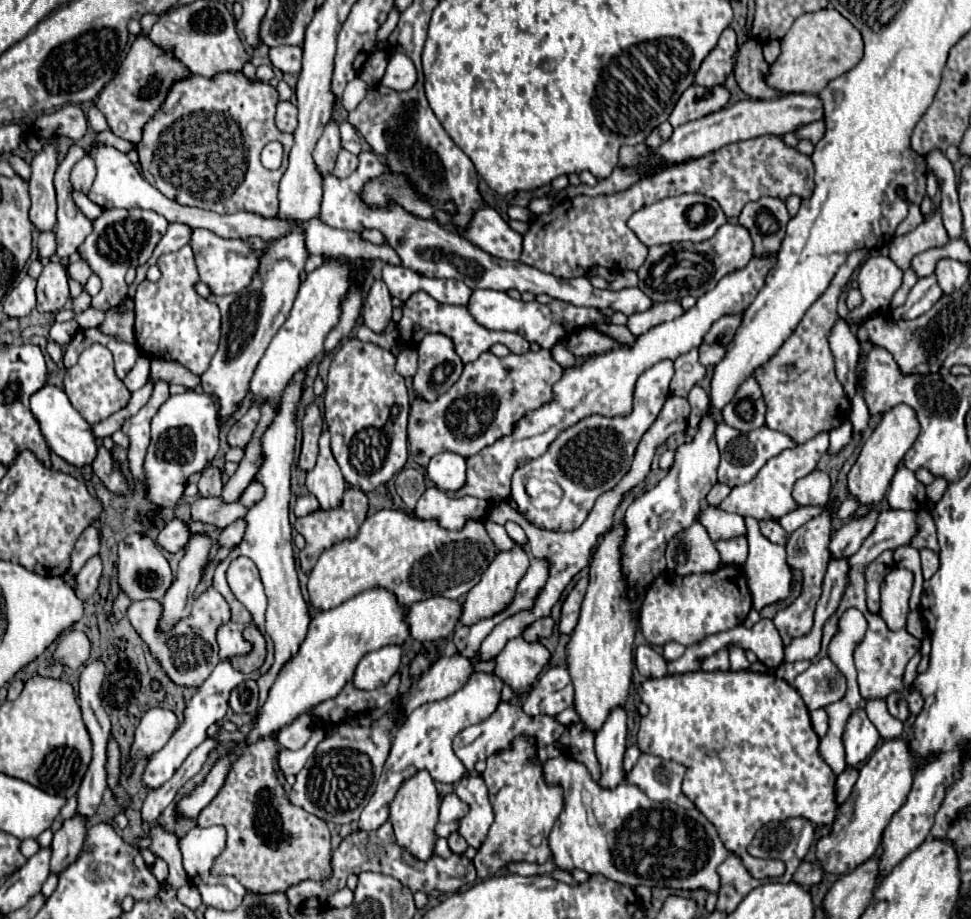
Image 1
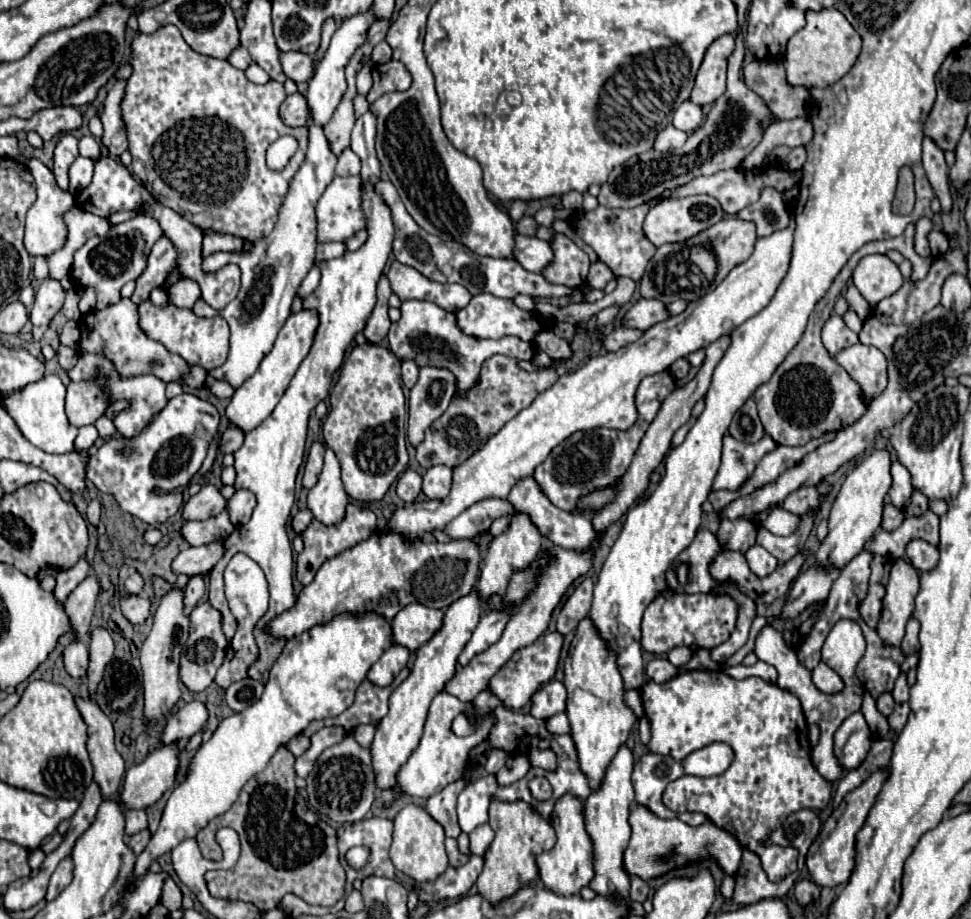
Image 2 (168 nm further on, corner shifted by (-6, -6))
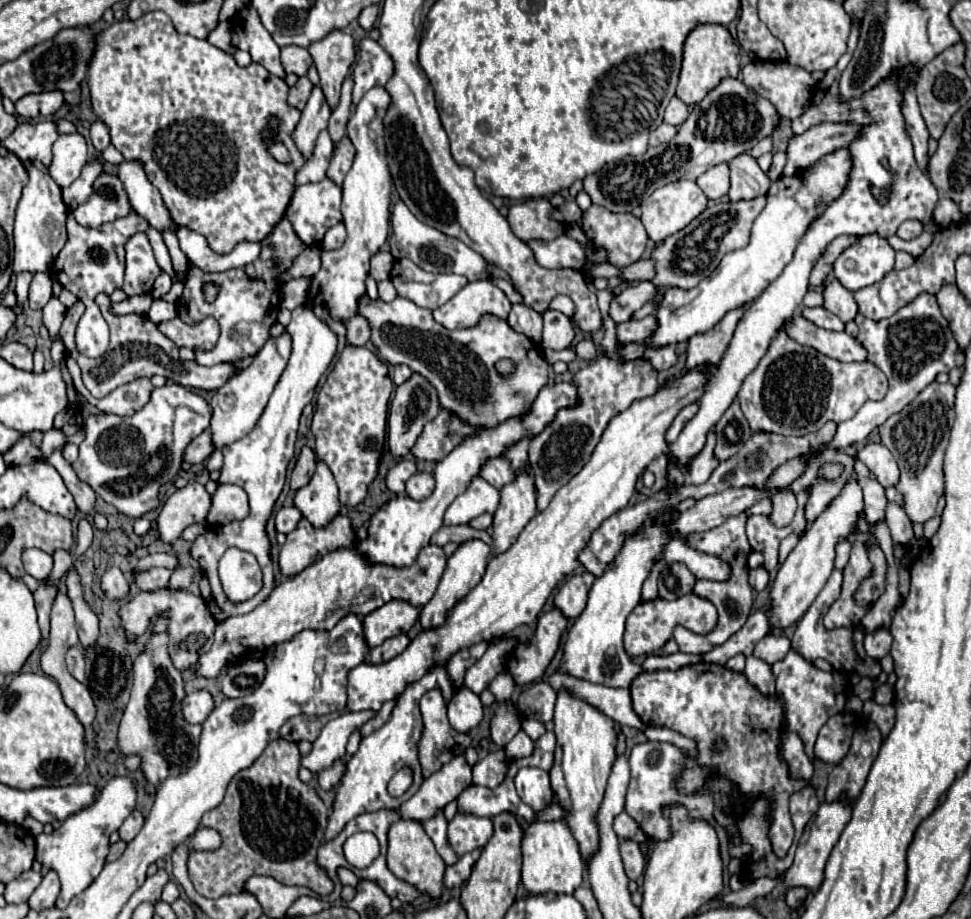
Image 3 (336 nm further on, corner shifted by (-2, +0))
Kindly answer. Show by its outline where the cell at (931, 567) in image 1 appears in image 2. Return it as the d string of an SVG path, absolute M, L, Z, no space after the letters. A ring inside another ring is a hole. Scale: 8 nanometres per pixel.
M910 541L906 547L908 561L918 571L932 571L938 565L938 549L926 541Z

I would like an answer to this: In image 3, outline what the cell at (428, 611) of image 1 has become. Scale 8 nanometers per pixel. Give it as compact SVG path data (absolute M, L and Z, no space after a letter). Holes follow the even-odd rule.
M390 601L384 607L364 615L362 625L364 625L366 645L372 649L384 643L384 639L406 633L414 625L418 615L420 611L416 607L412 607L410 603L400 603L400 601Z

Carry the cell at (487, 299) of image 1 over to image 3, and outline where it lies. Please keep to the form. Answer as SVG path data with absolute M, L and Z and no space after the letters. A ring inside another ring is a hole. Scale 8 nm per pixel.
M488 279L472 281L462 287L448 303L434 309L432 317L446 329L460 329L476 325L476 319L480 319L484 313L500 315L500 319L506 319L510 313L510 301L506 293Z

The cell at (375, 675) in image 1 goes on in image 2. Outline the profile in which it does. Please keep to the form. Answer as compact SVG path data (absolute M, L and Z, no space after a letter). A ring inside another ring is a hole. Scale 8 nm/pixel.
M392 645L388 651L384 651L384 655L370 667L368 671L368 681L378 685L378 687L386 687L394 681L394 677L406 667L410 657L410 651L404 649L402 645Z

